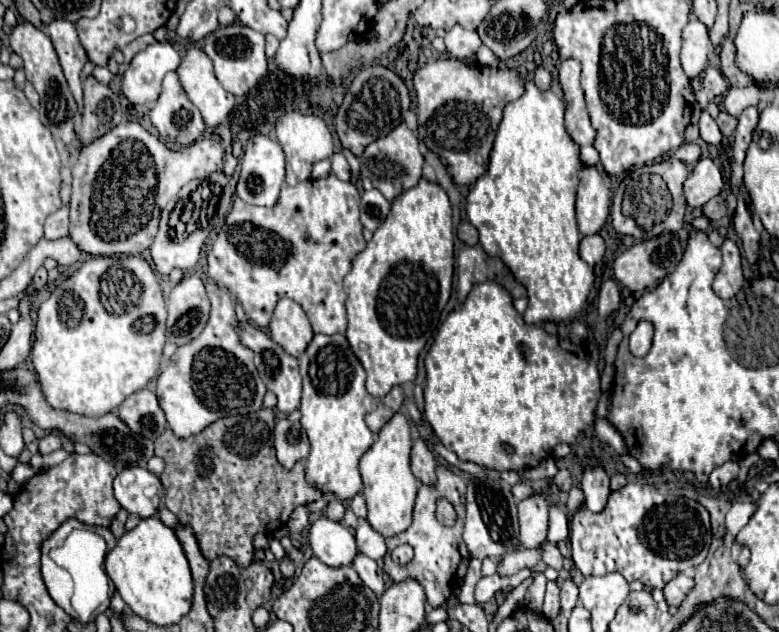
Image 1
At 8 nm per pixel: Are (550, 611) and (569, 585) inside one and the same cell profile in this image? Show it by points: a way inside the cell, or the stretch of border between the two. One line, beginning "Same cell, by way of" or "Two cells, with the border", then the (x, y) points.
Two cells, with the border (559, 583), (561, 613)

